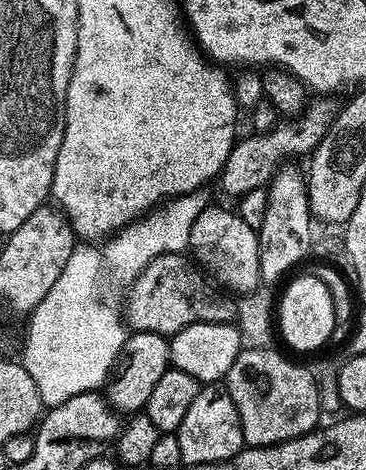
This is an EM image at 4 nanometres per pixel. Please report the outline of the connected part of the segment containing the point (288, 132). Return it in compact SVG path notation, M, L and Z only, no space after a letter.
M316 97L300 112L295 121L284 121L265 135L248 133L248 136L237 138L232 145L230 157L218 176L220 191L229 195L232 201L238 201L246 193L259 187L267 188L281 166L289 162L291 155L307 156L322 141L322 137L332 130L332 122L338 114L338 103L332 97Z

